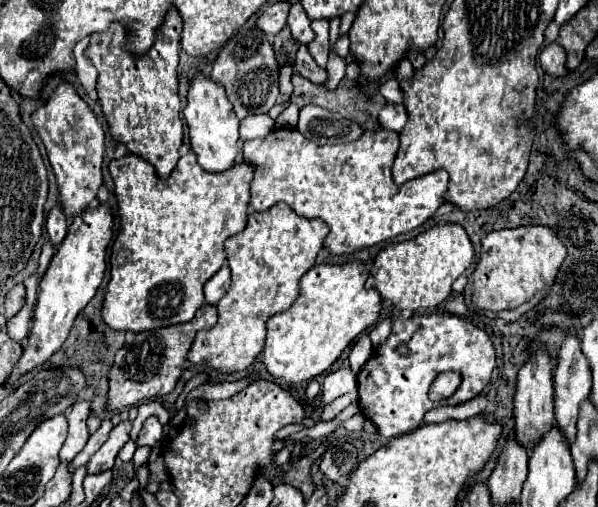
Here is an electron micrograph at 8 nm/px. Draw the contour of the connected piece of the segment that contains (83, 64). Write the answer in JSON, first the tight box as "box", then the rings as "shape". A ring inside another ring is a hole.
{"box":[74,37,96,93],"shape":[[[88,37],[82,39],[76,47],[74,47],[74,57],[76,57],[76,77],[80,81],[80,85],[84,87],[86,93],[92,93],[92,89],[96,87],[96,69],[90,65],[90,61],[86,59],[84,51],[88,47]]]}

